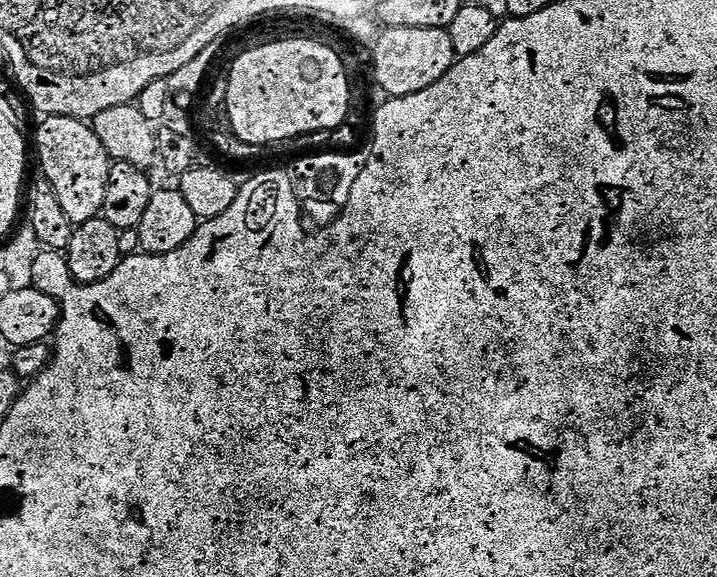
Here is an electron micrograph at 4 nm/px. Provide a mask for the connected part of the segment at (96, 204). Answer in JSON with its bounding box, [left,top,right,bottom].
[34,116,114,226]

